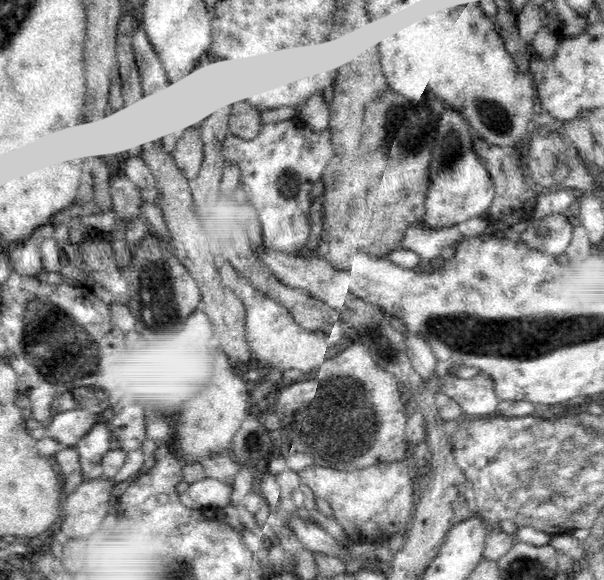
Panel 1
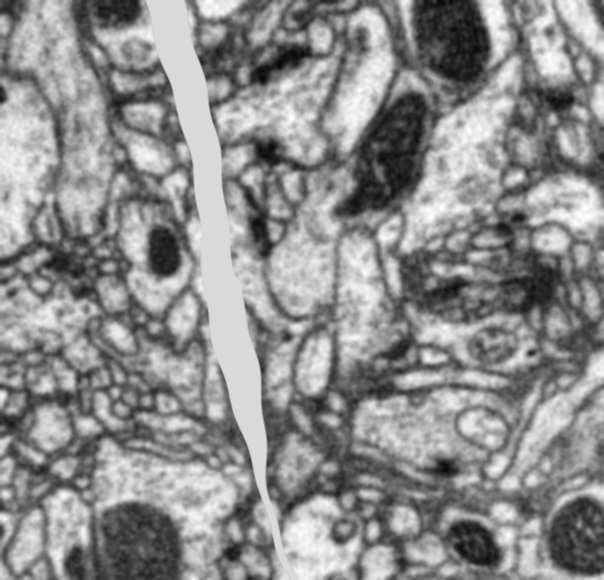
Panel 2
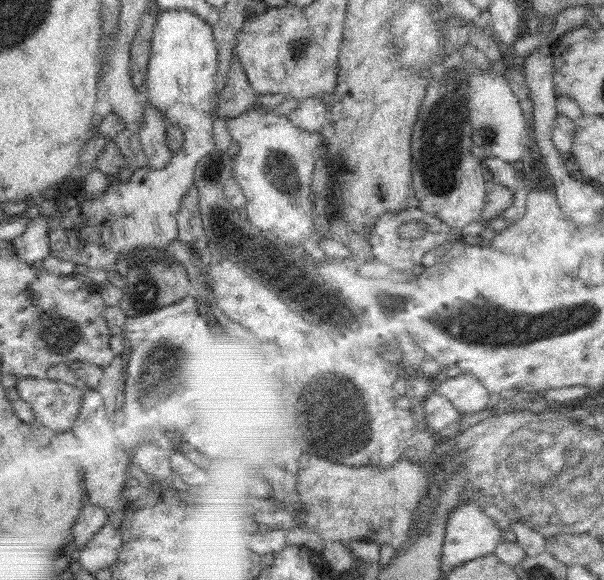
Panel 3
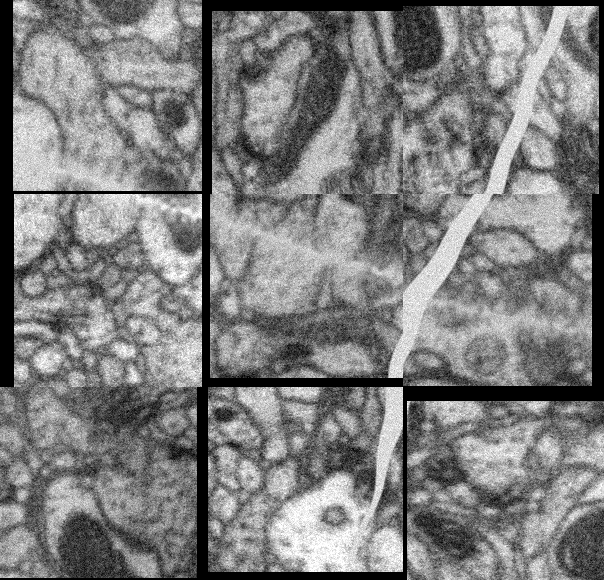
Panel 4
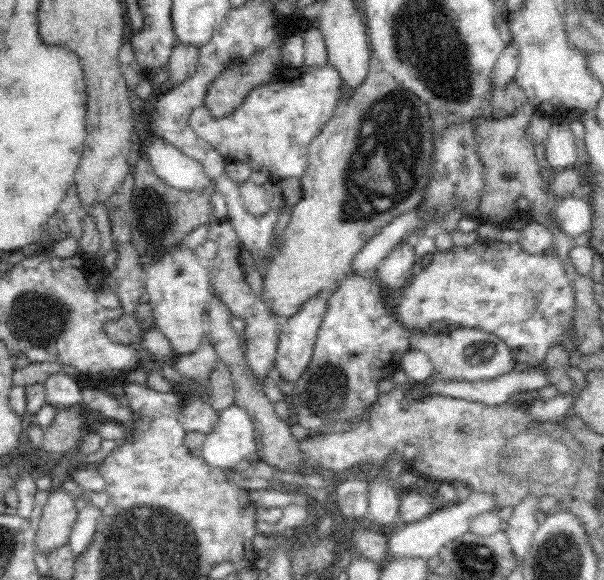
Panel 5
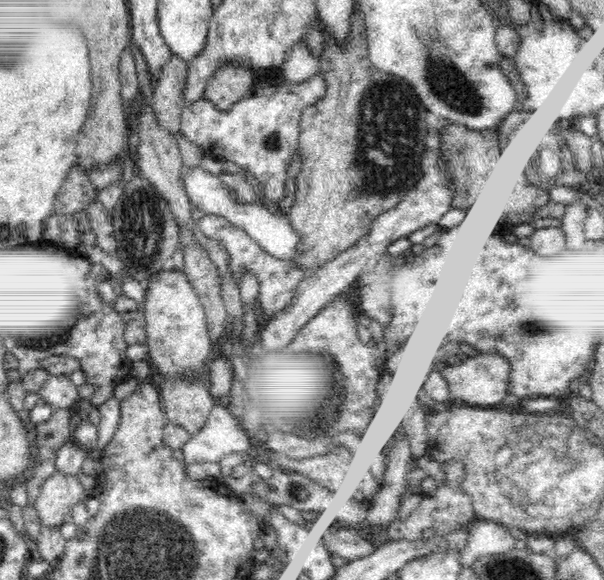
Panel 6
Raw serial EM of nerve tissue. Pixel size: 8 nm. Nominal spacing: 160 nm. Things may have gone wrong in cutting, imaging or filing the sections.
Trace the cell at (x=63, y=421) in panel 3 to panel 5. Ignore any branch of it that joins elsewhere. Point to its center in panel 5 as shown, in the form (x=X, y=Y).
(x=62, y=392)

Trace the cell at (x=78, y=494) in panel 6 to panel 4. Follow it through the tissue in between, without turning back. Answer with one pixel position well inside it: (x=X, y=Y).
(x=22, y=543)

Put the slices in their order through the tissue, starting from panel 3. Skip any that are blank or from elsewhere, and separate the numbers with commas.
3, 1, 6, 5, 2, 4

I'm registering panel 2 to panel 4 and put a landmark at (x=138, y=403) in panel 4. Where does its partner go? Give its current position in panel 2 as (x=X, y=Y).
(x=138, y=412)

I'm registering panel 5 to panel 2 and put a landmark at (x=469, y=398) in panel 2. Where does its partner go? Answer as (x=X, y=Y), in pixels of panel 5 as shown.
(x=454, y=402)

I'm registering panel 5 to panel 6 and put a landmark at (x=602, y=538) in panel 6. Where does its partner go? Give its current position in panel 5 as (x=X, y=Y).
(x=587, y=529)

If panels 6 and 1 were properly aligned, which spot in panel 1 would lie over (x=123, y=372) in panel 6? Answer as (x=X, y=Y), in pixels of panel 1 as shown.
(x=140, y=408)

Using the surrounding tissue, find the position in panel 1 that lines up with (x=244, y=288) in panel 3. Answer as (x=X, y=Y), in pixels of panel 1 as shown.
(x=257, y=316)

